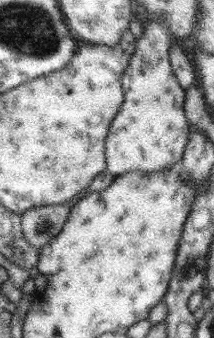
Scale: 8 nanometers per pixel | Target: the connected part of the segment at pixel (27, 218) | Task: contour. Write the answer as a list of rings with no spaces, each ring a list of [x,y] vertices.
[[[66,203],[35,207],[21,214],[22,231],[27,242],[38,251],[62,231],[69,216]]]

